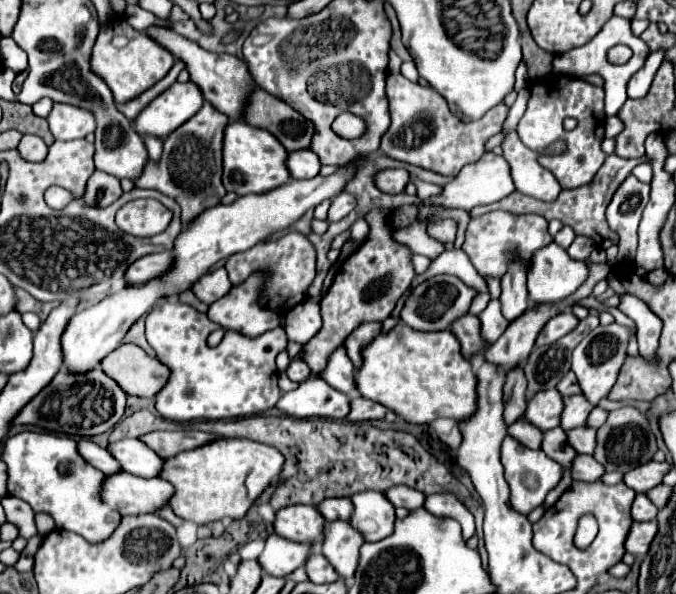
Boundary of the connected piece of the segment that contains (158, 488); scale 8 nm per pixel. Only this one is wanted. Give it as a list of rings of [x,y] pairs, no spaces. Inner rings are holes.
[[[113,473],[105,479],[105,489],[101,489],[101,501],[121,515],[155,513],[159,507],[167,505],[173,495],[173,485],[161,477],[137,477],[131,473]]]

